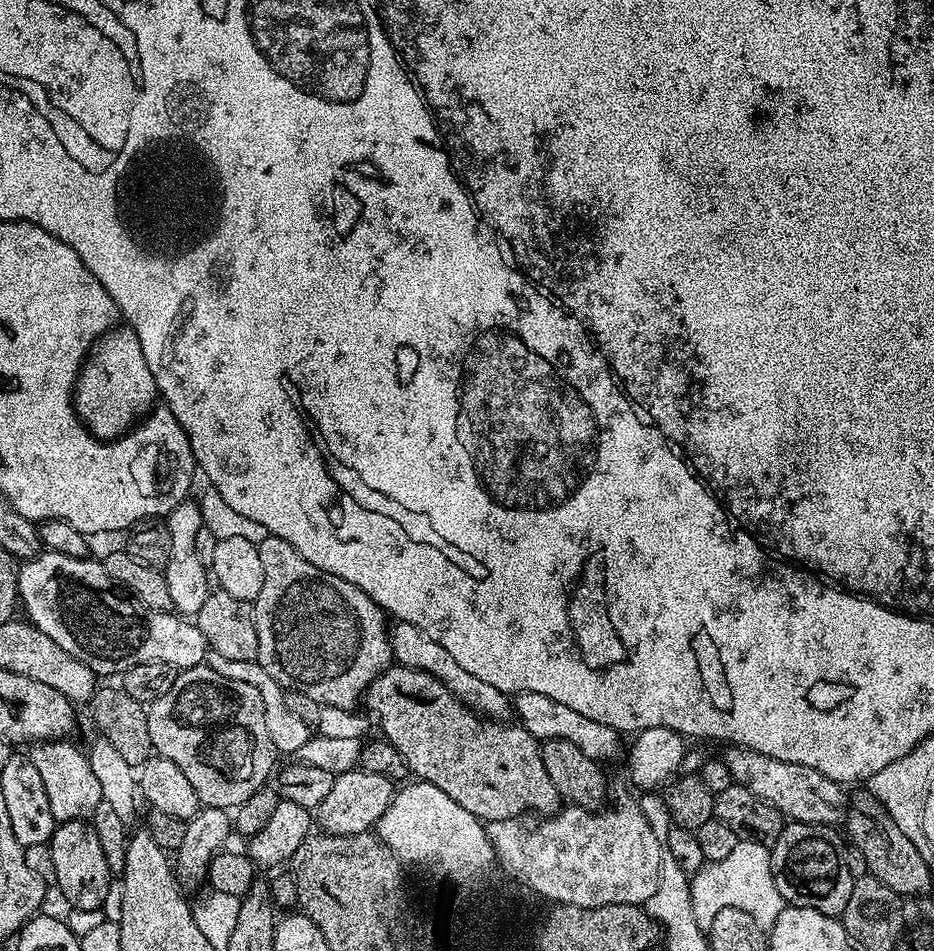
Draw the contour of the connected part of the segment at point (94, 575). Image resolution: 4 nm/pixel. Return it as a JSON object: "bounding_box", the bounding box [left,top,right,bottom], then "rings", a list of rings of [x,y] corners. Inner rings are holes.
{"bounding_box":[16,550,210,678],"rings":[[[44,550],[32,560],[23,561],[16,574],[16,590],[27,623],[42,630],[50,642],[58,642],[58,646],[62,646],[62,650],[72,658],[78,658],[78,662],[86,662],[86,666],[90,666],[90,670],[100,678],[112,676],[115,672],[123,674],[142,662],[155,660],[166,662],[177,670],[198,668],[205,663],[210,649],[195,622],[175,611],[159,612],[146,606],[113,582],[99,559],[92,559],[79,560]]]}

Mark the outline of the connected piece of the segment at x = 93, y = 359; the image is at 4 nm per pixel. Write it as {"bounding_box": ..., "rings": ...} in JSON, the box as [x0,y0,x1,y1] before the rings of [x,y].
{"bounding_box":[73,326,159,440],"rings":[[[127,326],[118,329],[105,333],[93,345],[73,389],[76,415],[92,435],[102,440],[123,436],[152,410],[159,395],[137,335]]]}

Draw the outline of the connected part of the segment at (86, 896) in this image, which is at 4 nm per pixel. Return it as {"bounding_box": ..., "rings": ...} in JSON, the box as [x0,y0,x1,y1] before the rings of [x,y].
{"bounding_box":[47,820,114,912],"rings":[[[71,820],[65,824],[57,824],[52,831],[52,838],[47,843],[50,855],[54,858],[55,887],[80,912],[92,912],[100,908],[108,900],[108,891],[112,888],[114,874],[110,866],[106,866],[106,857],[102,854],[102,845],[98,842],[98,834],[92,829],[88,820]]]}

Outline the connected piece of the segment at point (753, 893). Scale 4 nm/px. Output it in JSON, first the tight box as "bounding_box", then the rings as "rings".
{"bounding_box":[690,839,786,930],"rings":[[[737,839],[730,858],[706,862],[697,872],[691,873],[690,894],[694,902],[694,918],[703,930],[709,928],[718,910],[733,908],[746,910],[761,928],[771,930],[778,914],[786,907],[778,886],[774,886],[772,854],[767,844]]]}

